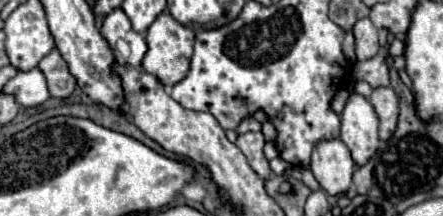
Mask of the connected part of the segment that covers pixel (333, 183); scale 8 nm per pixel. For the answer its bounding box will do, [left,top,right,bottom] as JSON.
[311,140,355,196]

